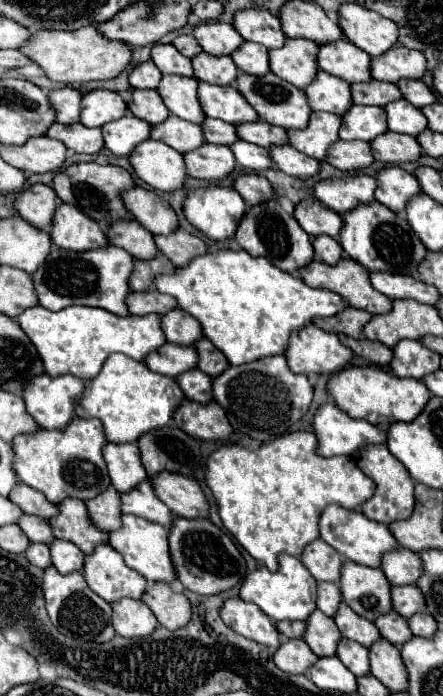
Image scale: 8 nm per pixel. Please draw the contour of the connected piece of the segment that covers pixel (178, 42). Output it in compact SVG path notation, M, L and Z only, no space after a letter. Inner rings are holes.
M188 35L176 37L176 39L172 41L172 45L174 45L182 55L186 55L186 57L194 57L194 55L198 55L198 53L202 51L202 47L198 45L198 41L192 39L192 37L188 37Z

